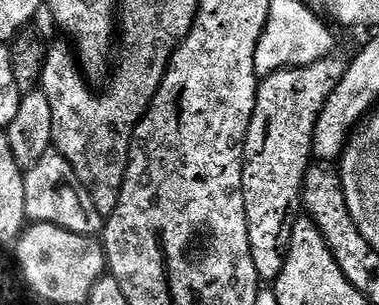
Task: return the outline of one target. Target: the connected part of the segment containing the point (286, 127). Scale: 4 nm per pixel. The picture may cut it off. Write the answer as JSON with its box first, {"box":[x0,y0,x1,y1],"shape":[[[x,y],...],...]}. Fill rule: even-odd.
{"box":[242,53,347,281],"shape":[[[335,53],[307,67],[288,67],[284,71],[267,75],[258,84],[256,109],[252,113],[252,121],[248,125],[248,137],[244,144],[242,192],[248,221],[248,245],[252,249],[252,261],[256,265],[259,280],[274,281],[280,277],[284,269],[294,220],[299,214],[302,203],[306,173],[312,166],[313,133],[316,129],[316,121],[328,97],[344,77],[347,64],[347,56]]]}

